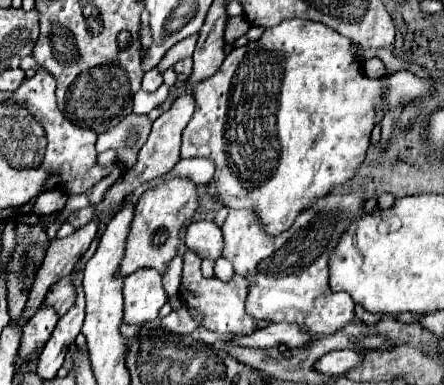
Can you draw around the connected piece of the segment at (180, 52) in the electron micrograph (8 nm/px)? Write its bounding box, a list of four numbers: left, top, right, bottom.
[157,36,197,72]

